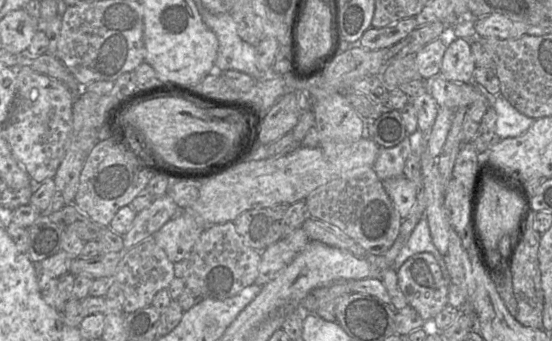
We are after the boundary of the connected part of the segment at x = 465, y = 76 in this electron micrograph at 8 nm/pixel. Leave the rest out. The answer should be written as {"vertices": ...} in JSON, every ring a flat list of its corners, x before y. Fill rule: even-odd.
{"vertices":[[454,37,443,56,441,73,449,81,470,83,476,68,470,40]]}

